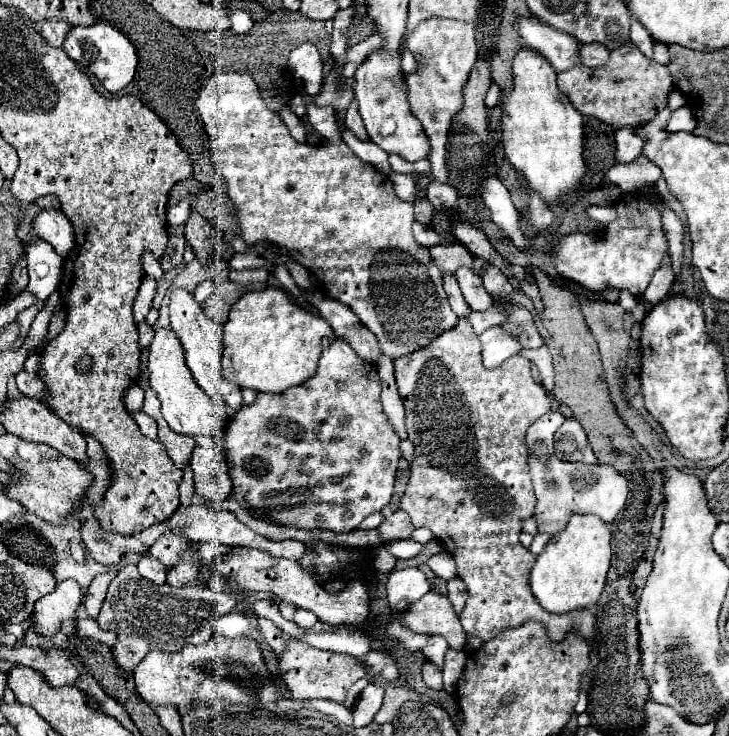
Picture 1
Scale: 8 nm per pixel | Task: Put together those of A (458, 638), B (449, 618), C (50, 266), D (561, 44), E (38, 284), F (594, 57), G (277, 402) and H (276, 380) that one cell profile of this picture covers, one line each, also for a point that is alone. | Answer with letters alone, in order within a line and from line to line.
A B
C E
D
F
G
H

